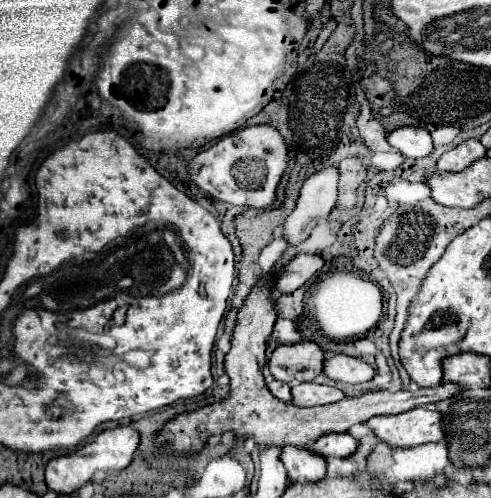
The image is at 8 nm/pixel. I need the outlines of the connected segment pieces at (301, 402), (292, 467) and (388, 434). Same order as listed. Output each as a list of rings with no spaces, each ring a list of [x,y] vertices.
[[[304,382],[292,386],[292,406],[306,408],[306,406],[320,406],[320,404],[332,404],[342,400],[344,394],[342,390],[334,386],[324,386],[324,384],[314,384],[314,382]]]
[[[284,446],[280,460],[286,468],[290,482],[318,482],[324,478],[326,462],[322,456],[310,452],[308,448]]]
[[[412,408],[402,414],[374,416],[364,422],[380,442],[394,448],[414,448],[430,442],[442,442],[440,412],[430,408]]]

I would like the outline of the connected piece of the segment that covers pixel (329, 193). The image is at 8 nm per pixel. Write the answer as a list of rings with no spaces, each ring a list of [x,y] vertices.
[[[322,168],[312,174],[300,192],[296,208],[282,222],[282,238],[288,246],[300,246],[322,216],[330,214],[336,204],[336,186],[338,186],[338,168]]]

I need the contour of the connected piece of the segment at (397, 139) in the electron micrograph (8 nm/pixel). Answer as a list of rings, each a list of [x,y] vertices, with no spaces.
[[[400,126],[386,134],[386,140],[406,158],[422,158],[432,152],[432,138],[424,128]]]

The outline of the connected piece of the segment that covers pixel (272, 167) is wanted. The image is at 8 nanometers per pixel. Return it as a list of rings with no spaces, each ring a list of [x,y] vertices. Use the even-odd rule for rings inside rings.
[[[248,126],[198,152],[188,162],[188,176],[200,190],[216,200],[262,210],[274,202],[274,192],[280,176],[286,170],[286,160],[288,148],[278,130],[272,126]]]

